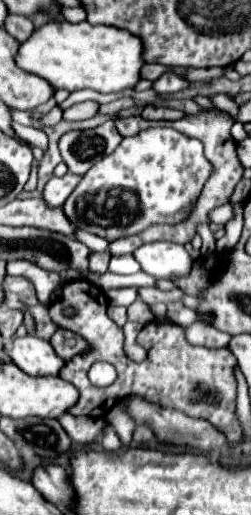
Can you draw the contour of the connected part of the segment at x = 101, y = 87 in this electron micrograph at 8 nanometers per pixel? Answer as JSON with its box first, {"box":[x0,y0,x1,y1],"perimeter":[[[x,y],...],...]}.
{"box":[16,20,146,94],"perimeter":[[[58,20],[46,22],[42,28],[34,30],[32,38],[22,42],[16,62],[24,70],[42,76],[56,88],[64,88],[68,92],[90,88],[102,94],[134,88],[142,80],[140,72],[146,64],[144,42],[128,30],[106,24],[70,24]]]}

